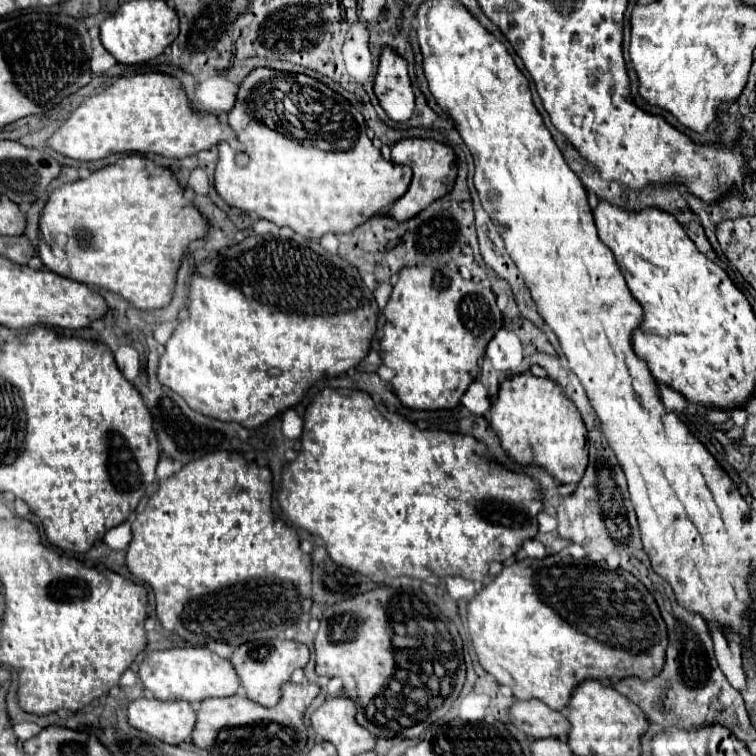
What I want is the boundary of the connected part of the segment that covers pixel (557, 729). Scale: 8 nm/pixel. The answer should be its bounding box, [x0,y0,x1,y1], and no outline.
[507,700,569,738]

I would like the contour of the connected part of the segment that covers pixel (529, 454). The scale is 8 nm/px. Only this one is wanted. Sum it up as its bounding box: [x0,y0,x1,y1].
[489,372,587,482]

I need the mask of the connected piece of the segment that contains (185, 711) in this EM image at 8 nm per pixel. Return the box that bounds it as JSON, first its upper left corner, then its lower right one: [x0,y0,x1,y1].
[127,698,195,746]

